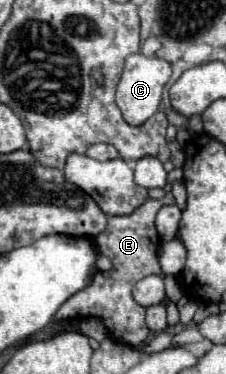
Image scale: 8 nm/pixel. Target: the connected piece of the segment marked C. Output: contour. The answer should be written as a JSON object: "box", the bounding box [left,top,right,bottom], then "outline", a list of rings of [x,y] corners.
{"box":[117,53,171,127],"outline":[[[135,53],[125,59],[125,69],[117,83],[117,105],[123,113],[123,119],[129,125],[133,125],[133,127],[143,125],[151,115],[157,113],[161,95],[163,95],[163,87],[167,85],[169,77],[171,77],[171,65],[159,57],[145,57],[141,53]]]}

